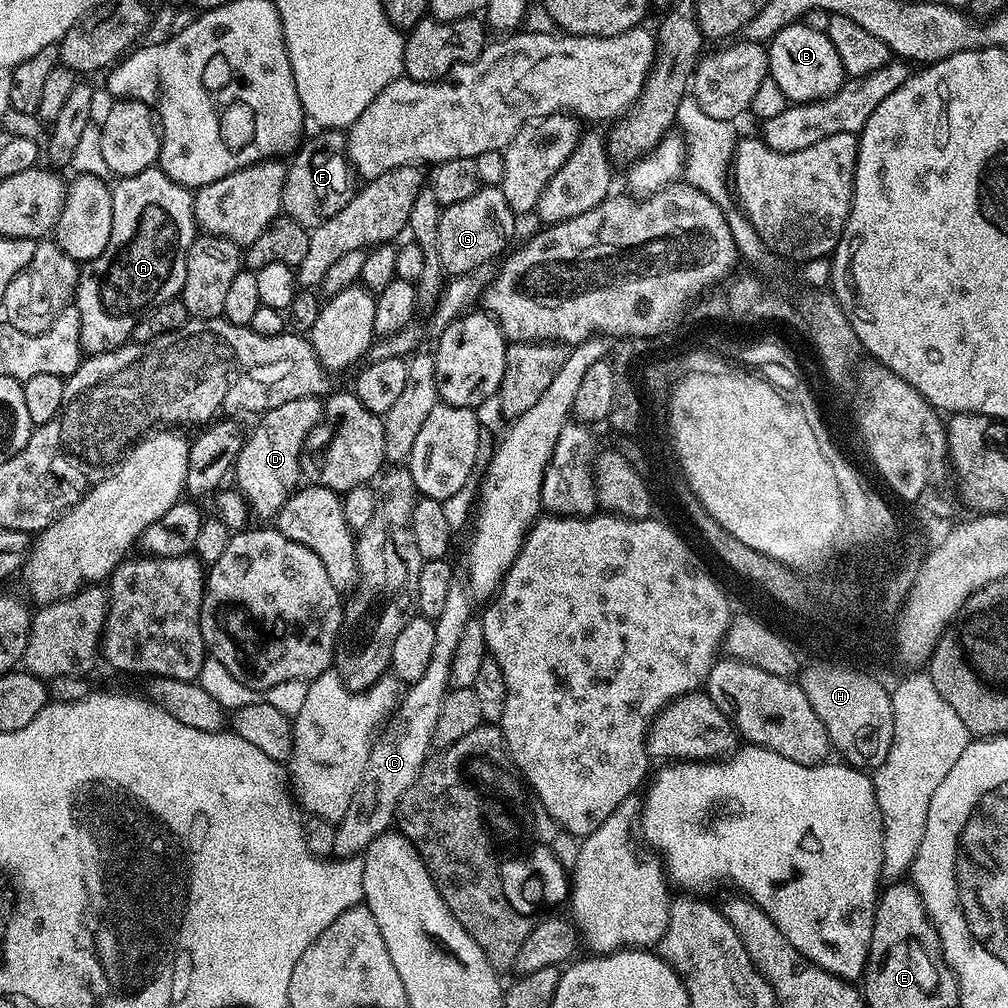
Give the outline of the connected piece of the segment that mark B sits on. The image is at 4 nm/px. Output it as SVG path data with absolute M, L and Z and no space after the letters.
M808 22L786 26L767 45L767 50L768 75L778 82L782 94L786 94L790 102L807 104L810 100L821 100L844 85L844 67L838 58L838 50L834 50L834 42L830 42L827 31L820 29L819 32Z

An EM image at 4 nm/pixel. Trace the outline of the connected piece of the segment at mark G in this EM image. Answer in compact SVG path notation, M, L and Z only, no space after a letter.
M481 186L463 202L447 205L438 222L438 252L445 273L449 277L461 276L483 264L492 264L495 256L503 257L516 232L516 220L517 213L506 202L506 194L499 186Z

